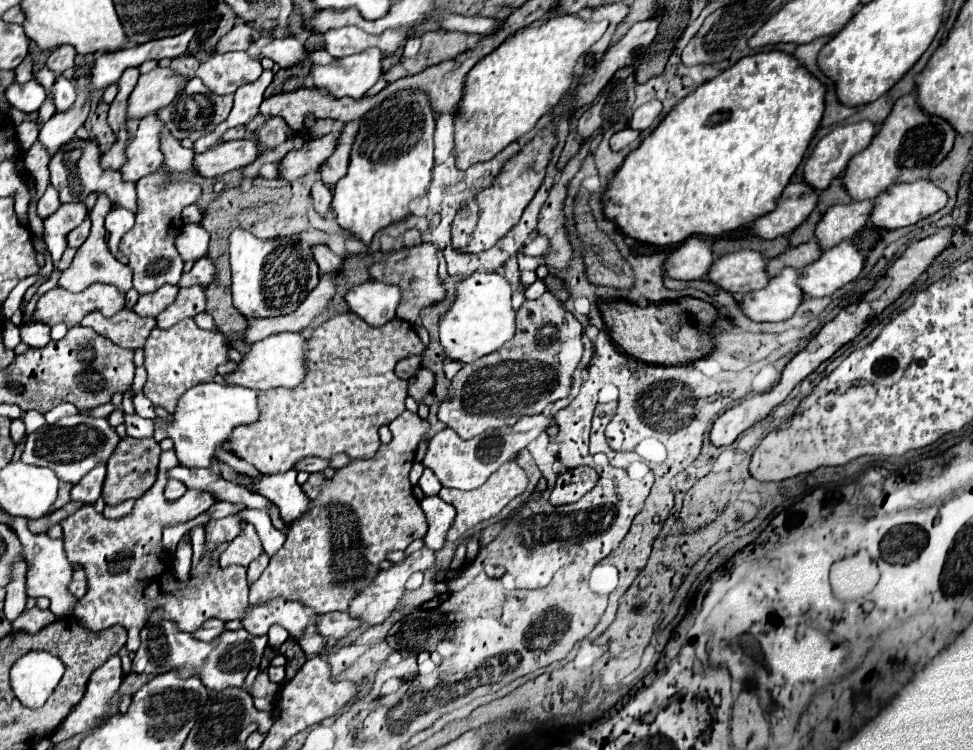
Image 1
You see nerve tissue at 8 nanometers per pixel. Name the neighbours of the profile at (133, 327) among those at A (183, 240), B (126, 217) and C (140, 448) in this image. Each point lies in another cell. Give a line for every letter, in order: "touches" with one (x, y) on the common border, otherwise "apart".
A: apart
B: apart
C: apart

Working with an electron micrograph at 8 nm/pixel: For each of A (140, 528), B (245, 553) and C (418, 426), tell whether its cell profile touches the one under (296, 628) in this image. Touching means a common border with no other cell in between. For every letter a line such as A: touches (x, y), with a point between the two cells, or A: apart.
A: touches (245, 613)
B: apart
C: touches (285, 599)

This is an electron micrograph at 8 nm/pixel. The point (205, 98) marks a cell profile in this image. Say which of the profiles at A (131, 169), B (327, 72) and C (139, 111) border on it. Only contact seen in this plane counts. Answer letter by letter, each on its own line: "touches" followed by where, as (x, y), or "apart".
A: touches (160, 121)
B: apart
C: touches (173, 100)

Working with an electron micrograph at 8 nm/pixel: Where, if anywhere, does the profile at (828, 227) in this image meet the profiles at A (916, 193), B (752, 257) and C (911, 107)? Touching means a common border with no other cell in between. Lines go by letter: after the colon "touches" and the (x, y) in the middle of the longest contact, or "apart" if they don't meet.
A: touches (871, 211)
B: apart
C: touches (862, 200)

